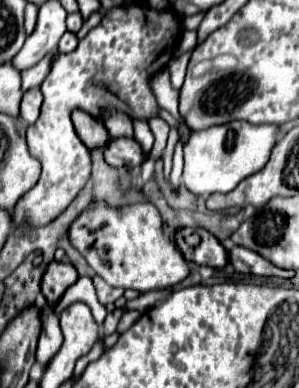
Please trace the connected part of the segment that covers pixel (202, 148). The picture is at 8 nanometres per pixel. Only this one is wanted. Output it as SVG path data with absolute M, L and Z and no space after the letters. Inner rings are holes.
M243 121L207 127L203 131L191 131L187 143L183 145L183 185L191 193L203 197L209 197L211 193L229 193L239 185L239 181L263 169L275 145L275 133L275 125L253 125Z

